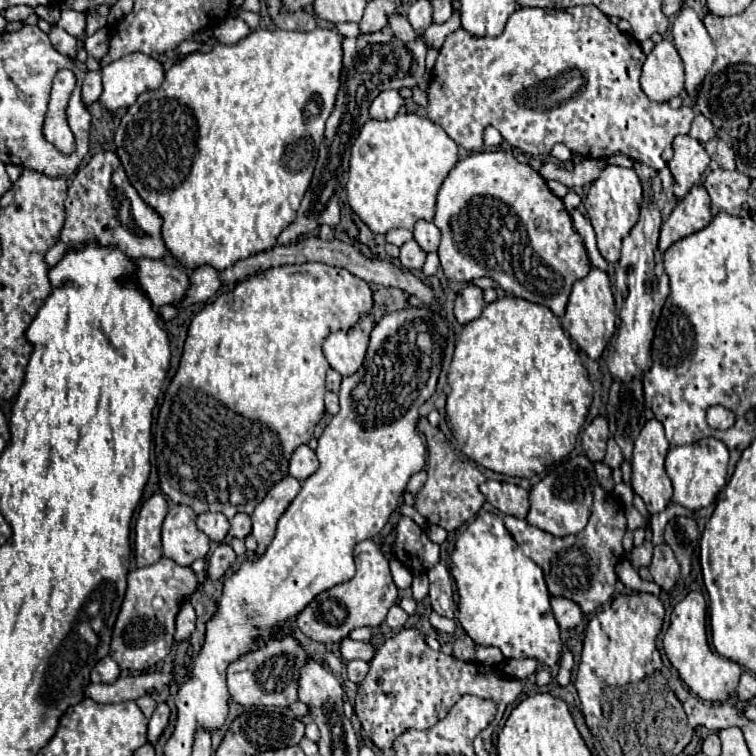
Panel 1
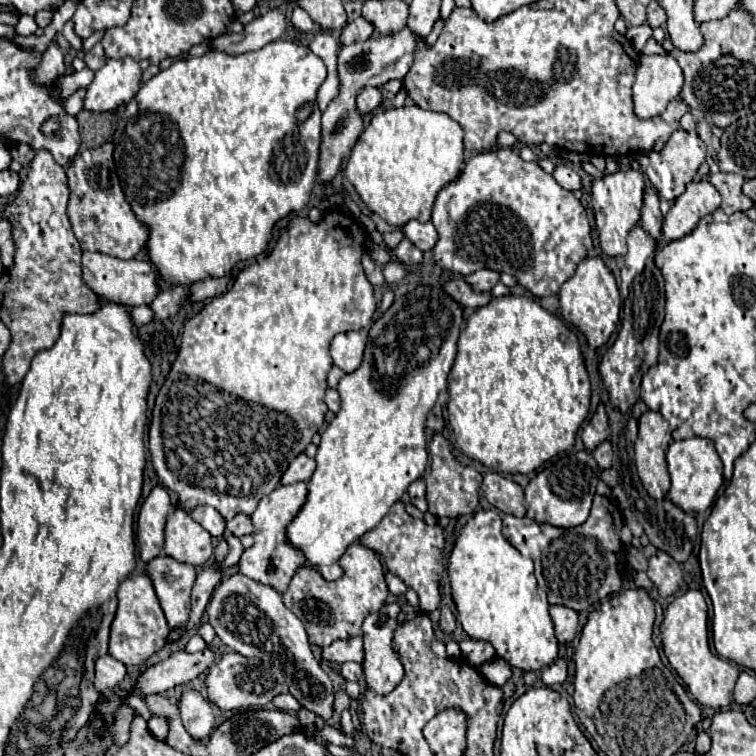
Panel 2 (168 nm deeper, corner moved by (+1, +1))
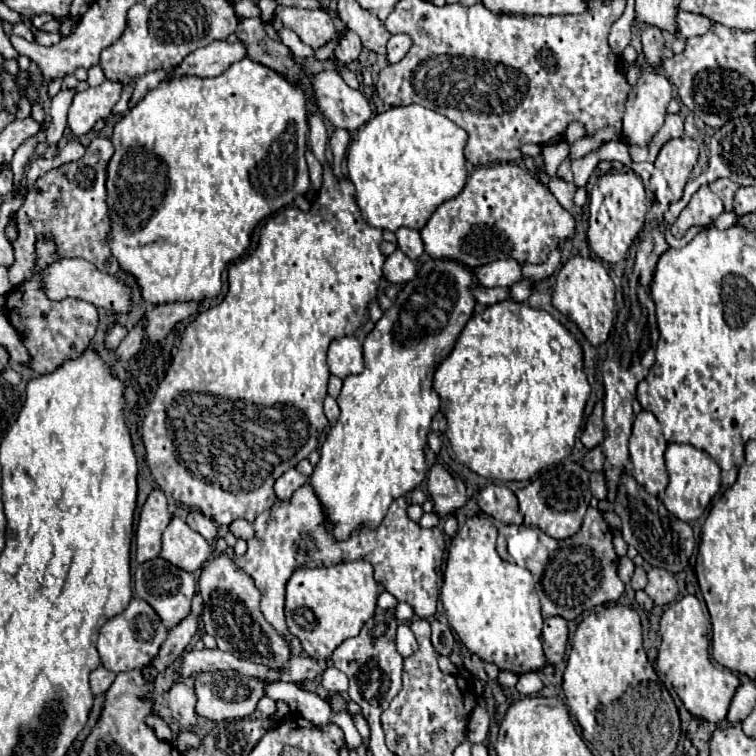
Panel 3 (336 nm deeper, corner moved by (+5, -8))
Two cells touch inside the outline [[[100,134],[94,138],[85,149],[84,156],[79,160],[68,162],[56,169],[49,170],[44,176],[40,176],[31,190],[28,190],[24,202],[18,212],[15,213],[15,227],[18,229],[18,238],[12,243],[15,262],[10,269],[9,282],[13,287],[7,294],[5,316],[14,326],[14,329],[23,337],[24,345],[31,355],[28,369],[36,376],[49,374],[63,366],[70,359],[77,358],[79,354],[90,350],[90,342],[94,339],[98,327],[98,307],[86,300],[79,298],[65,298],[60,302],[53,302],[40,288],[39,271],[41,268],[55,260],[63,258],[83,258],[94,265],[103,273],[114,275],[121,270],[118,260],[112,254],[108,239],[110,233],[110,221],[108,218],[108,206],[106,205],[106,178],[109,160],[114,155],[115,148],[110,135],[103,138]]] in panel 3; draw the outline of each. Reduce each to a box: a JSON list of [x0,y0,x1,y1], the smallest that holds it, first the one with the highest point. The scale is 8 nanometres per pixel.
[[8,133,121,288],[5,241,98,376]]

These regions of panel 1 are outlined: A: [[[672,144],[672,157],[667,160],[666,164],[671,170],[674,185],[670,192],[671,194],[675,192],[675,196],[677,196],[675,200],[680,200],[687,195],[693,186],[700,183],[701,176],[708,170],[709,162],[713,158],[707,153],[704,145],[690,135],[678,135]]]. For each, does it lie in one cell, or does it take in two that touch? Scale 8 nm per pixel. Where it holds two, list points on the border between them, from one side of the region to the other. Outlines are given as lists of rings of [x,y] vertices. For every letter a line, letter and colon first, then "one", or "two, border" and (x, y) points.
A: one

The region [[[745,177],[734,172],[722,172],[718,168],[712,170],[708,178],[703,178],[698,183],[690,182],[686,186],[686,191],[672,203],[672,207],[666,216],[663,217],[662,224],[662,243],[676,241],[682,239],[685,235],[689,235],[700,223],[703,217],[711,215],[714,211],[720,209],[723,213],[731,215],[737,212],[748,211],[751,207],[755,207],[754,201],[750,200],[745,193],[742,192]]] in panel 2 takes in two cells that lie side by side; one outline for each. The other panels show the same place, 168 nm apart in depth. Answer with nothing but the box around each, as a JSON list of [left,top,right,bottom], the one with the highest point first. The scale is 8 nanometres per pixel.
[[708,168,755,215],[662,178,722,243]]

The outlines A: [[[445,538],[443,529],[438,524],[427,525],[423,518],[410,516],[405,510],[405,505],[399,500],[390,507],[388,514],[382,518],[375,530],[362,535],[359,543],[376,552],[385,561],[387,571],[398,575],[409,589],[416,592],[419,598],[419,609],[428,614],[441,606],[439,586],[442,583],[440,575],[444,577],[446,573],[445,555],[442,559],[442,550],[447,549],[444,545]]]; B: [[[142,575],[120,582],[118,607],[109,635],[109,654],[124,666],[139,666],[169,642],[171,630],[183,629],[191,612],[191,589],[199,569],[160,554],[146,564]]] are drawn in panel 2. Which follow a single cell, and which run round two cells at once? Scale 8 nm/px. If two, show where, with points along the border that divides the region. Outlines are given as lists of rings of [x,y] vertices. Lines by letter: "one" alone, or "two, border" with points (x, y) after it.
A: one
B: two, border (145, 572), (153, 585), (166, 624), (170, 630)

